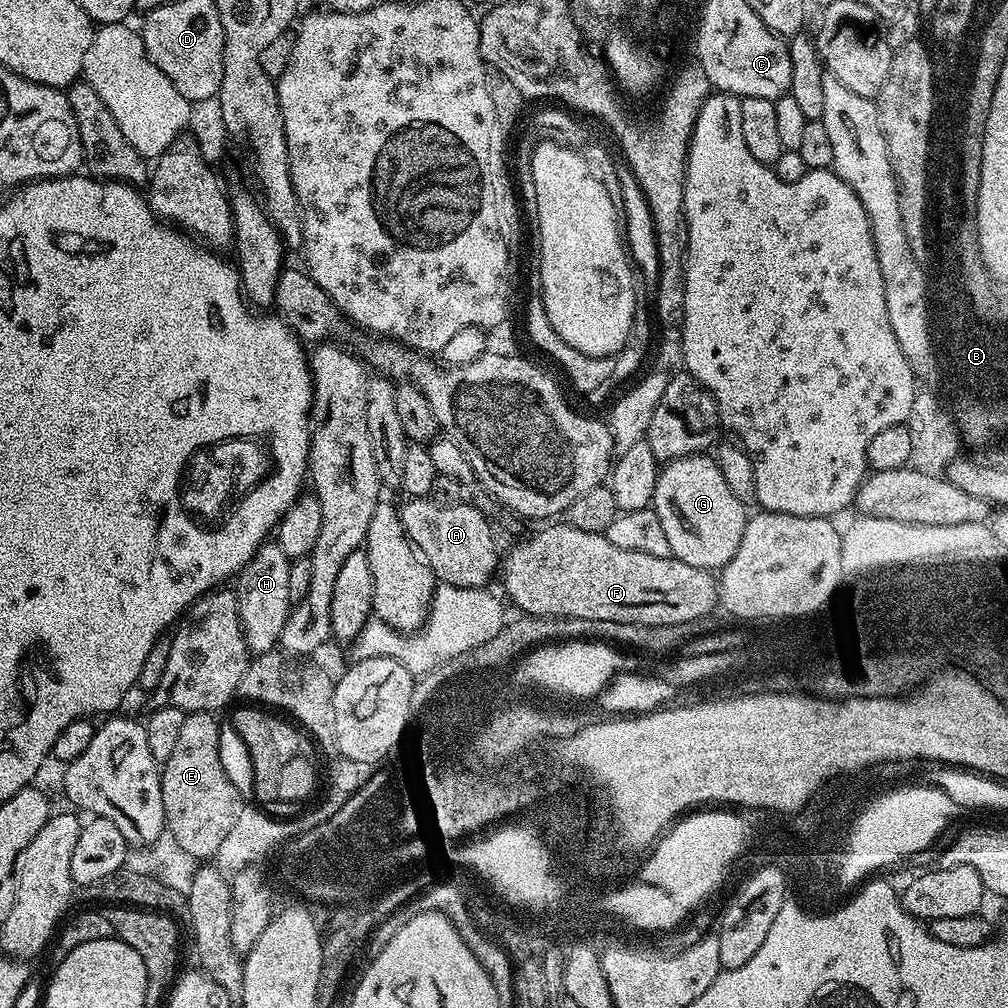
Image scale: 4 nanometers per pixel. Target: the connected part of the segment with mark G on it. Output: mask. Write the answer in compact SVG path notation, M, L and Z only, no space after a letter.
M699 454L669 460L660 469L654 486L651 508L662 522L666 542L677 560L686 566L698 566L709 570L725 568L742 542L742 534L748 525L746 505L734 498L734 490L726 486L722 470L708 454Z

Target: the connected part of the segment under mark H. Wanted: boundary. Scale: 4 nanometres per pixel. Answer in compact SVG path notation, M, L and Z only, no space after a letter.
M279 542L261 544L252 561L239 572L239 580L236 605L248 651L252 654L273 651L280 643L280 635L294 603L290 598L290 561Z

